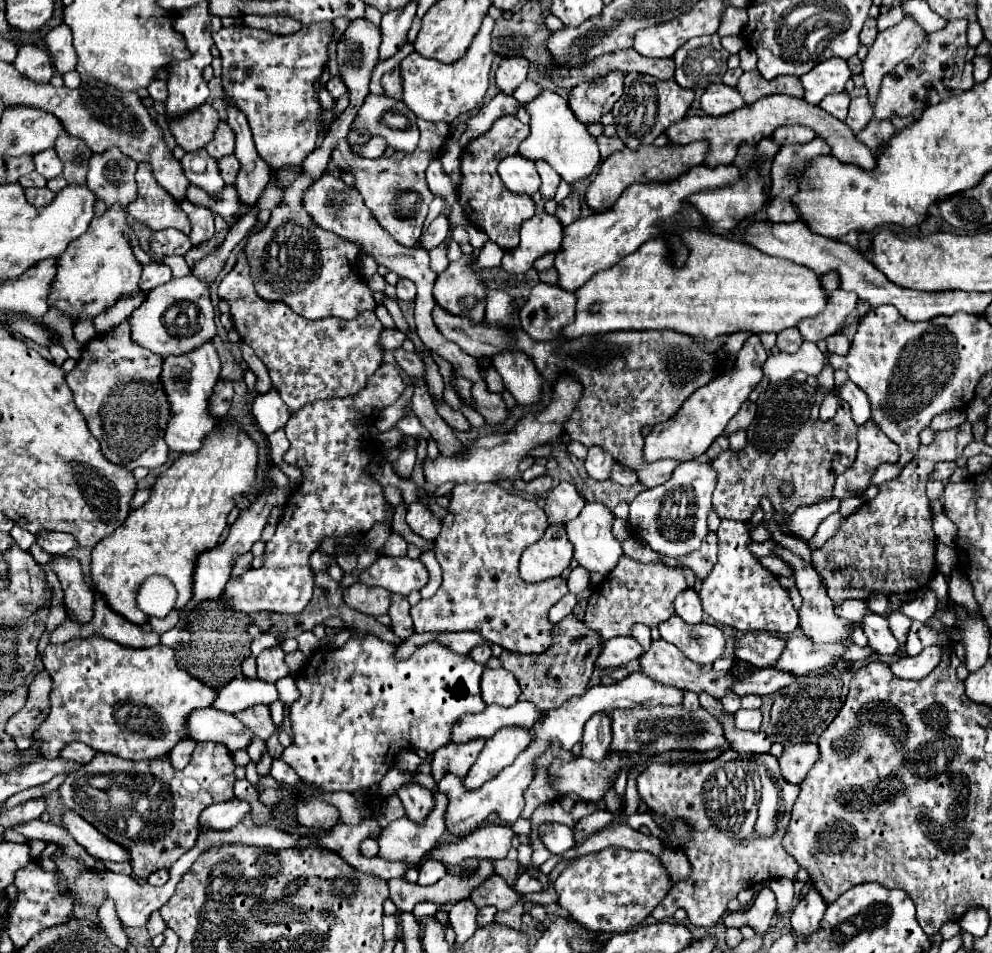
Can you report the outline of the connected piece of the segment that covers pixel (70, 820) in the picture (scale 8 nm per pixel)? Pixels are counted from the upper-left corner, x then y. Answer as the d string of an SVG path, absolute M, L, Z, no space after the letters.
M65 810L61 814L61 824L65 830L95 858L99 860L113 860L113 862L129 862L129 854L123 846L117 846L109 838L105 838L95 826L91 826L87 820L83 820L79 814L73 814L71 810Z

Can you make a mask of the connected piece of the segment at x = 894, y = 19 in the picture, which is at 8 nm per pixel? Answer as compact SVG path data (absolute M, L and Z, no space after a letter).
M895 4L895 6L891 6L891 10L879 14L879 18L877 18L877 26L879 28L877 30L881 32L881 30L885 30L889 26L894 26L897 22L901 22L901 18L903 18L903 10L901 10L899 4Z

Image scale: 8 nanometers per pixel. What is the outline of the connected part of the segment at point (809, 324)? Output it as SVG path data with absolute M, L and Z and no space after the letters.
M833 290L827 294L827 298L829 298L829 304L821 314L817 314L813 318L805 318L797 324L803 340L819 342L831 334L841 332L847 316L857 306L857 294L853 294L853 292Z

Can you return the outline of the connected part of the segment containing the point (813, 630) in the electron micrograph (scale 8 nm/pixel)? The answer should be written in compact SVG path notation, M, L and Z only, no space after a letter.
M775 546L773 548L773 556L781 558L783 562L787 562L793 570L793 576L795 576L795 586L799 588L801 592L801 598L803 598L803 606L799 608L799 628L803 630L803 634L811 640L811 642L817 642L817 644L827 644L827 642L841 642L841 640L851 640L851 630L853 628L861 628L861 622L851 622L851 620L845 620L845 618L839 618L833 610L833 602L831 598L827 596L825 592L825 586L823 586L823 580L821 576L811 568L809 562L805 562L803 558L799 558L795 552L783 548L783 546Z

